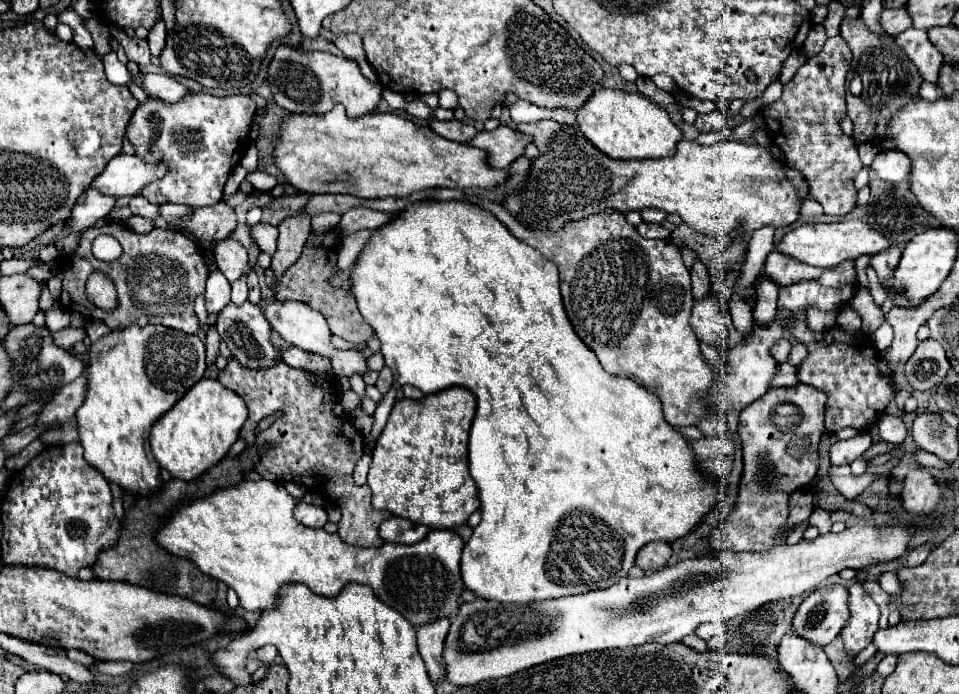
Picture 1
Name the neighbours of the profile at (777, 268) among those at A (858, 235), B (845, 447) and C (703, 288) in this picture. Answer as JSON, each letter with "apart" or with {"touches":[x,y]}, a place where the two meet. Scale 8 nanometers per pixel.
{"A":{"touches":[799,260]},"B":"apart","C":"apart"}

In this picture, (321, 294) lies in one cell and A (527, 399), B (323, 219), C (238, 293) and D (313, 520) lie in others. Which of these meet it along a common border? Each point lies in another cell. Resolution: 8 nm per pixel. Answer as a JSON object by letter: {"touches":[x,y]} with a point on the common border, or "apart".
{"A":{"touches":[361,313]},"B":{"touches":[323,232]},"C":"apart","D":"apart"}

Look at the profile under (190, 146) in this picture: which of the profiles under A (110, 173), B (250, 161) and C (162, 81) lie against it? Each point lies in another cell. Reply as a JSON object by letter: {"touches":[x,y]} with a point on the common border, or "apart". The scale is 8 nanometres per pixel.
{"A":{"touches":[152,160]},"B":{"touches":[244,152]},"C":{"touches":[170,102]}}

